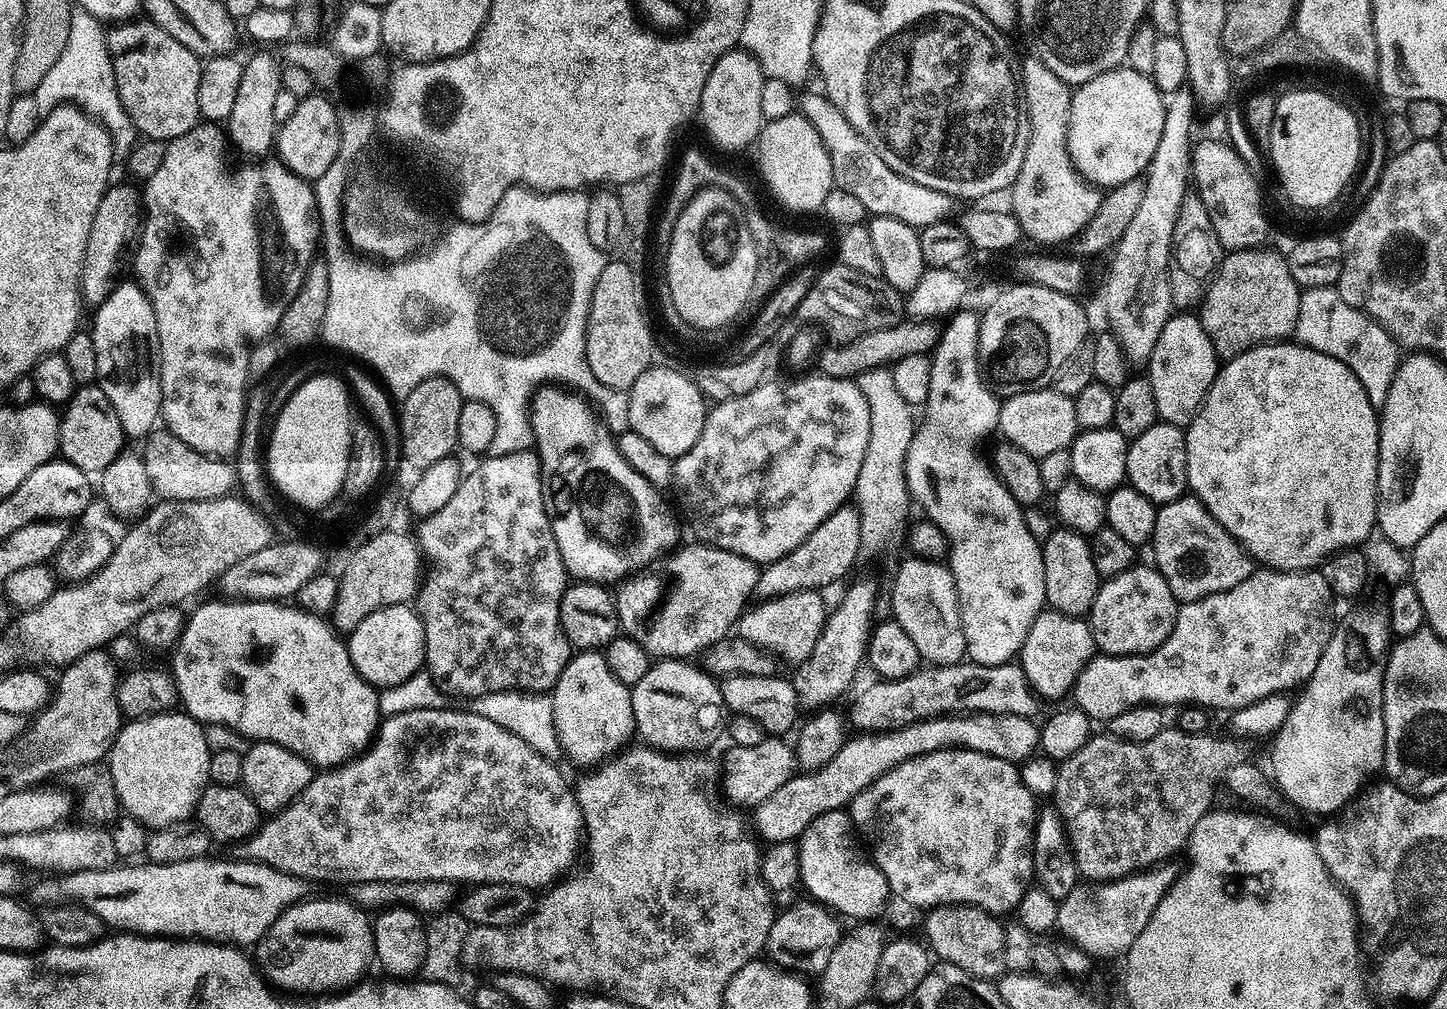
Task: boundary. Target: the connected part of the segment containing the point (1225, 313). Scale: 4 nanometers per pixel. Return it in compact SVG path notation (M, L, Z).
M1268 246L1228 252L1221 259L1198 308L1217 357L1227 362L1260 344L1291 337L1298 322L1301 291L1290 274L1287 259L1281 253L1279 256L1271 252Z

